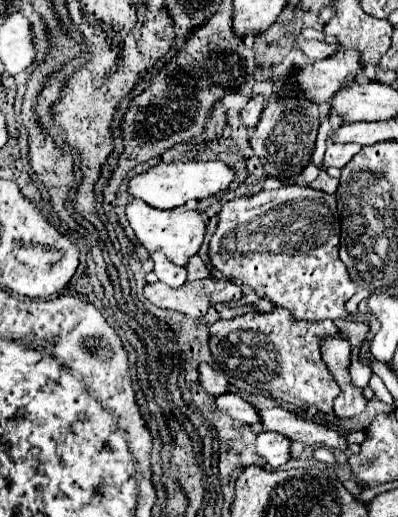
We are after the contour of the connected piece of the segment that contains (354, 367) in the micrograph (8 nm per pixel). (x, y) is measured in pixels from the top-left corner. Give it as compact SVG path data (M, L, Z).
M363 344L354 348L351 353L352 356L352 363L350 368L350 376L352 384L359 387L359 388L366 388L368 386L369 379L371 377L372 371L369 367L359 363L357 360L358 353L361 349Z

